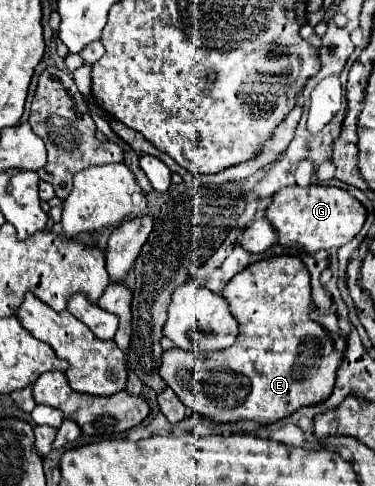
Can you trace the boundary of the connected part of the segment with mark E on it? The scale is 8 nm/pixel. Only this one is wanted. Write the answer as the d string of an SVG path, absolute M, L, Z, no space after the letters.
M272 256L254 262L240 274L236 274L222 290L230 304L230 312L240 326L236 342L222 352L208 352L194 360L194 352L180 348L166 350L162 354L160 376L174 390L174 394L198 416L206 416L214 422L238 422L256 420L260 424L274 424L304 406L324 402L334 388L334 378L342 354L334 348L334 342L320 324L310 320L310 274L296 256Z

